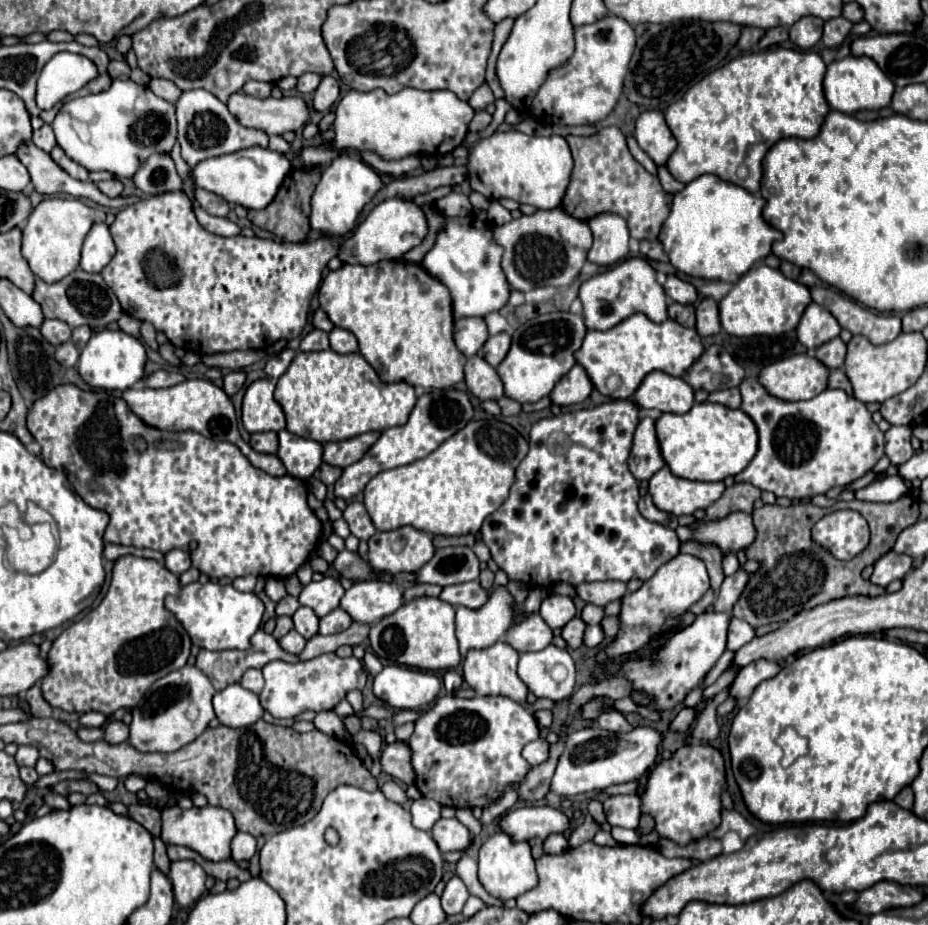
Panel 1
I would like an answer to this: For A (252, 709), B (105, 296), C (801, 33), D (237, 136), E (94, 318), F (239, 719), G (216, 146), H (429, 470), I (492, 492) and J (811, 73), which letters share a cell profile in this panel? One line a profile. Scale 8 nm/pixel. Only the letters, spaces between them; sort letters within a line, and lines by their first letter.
A F
B E
C
D G
H I
J

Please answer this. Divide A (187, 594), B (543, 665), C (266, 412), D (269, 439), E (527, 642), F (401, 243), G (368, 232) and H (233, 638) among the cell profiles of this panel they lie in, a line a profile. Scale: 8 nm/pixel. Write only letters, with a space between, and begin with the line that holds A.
A H
B
C
D
E
F G

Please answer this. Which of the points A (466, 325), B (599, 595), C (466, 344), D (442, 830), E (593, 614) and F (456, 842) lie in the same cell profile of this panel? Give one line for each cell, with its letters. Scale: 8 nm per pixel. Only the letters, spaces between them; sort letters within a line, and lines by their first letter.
A C
B
D F
E

